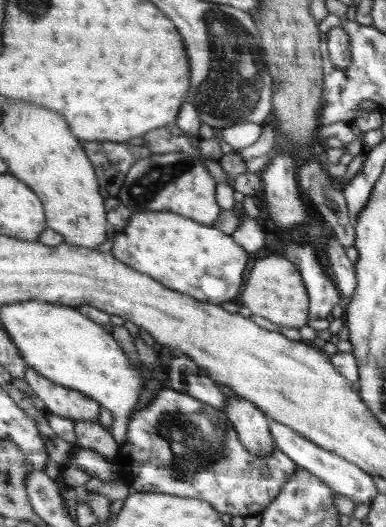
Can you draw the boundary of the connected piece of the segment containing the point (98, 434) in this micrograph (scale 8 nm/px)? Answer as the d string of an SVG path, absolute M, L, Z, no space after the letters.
M77 421L77 444L80 447L91 448L101 452L111 460L123 452L122 446L116 440L112 429L106 428L99 421Z

